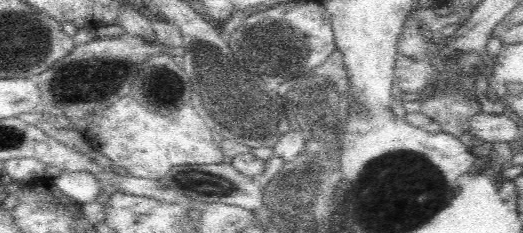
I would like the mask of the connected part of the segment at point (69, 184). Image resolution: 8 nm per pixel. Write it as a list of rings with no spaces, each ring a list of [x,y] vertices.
[[[62,171],[55,180],[58,190],[80,205],[96,201],[105,188],[87,171]]]

